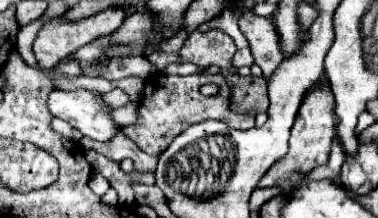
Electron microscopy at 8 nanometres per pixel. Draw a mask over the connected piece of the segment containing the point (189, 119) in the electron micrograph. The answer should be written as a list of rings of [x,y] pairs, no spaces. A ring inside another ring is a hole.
[[[155,73],[149,79],[145,79],[145,91],[139,101],[139,121],[135,125],[123,127],[125,135],[137,143],[137,147],[149,155],[159,155],[165,151],[165,147],[177,137],[181,131],[187,127],[207,121],[207,119],[217,119],[227,123],[229,127],[239,127],[239,123],[245,117],[253,115],[239,115],[229,109],[229,85],[225,83],[223,75],[187,75],[187,77],[173,77],[173,75],[163,75]],[[205,83],[217,83],[219,93],[213,97],[207,97],[199,91],[201,85]]]

